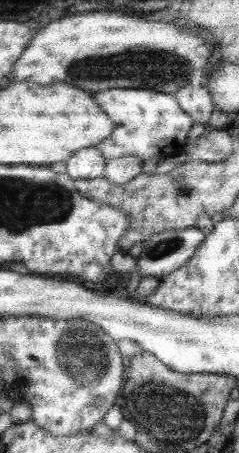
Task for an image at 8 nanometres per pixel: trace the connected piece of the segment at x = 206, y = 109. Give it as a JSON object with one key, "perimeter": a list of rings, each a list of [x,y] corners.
{"perimeter":[[[205,84],[199,88],[194,88],[191,85],[178,88],[175,90],[174,96],[178,105],[184,112],[192,116],[194,122],[207,124],[215,107],[210,91]]]}

